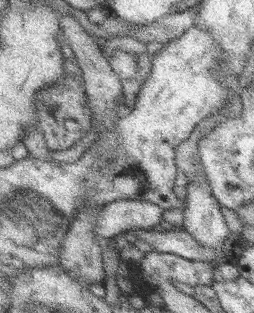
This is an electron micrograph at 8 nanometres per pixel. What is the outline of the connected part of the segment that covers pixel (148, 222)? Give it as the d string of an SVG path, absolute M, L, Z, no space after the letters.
M120 200L103 207L97 233L105 242L113 236L134 229L159 229L164 221L164 208L144 200Z

